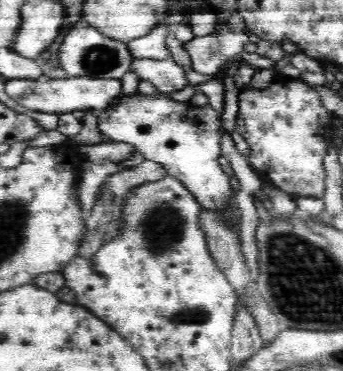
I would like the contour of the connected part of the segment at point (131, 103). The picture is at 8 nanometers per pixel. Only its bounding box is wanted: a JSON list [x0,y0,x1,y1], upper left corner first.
[97,97,249,272]

